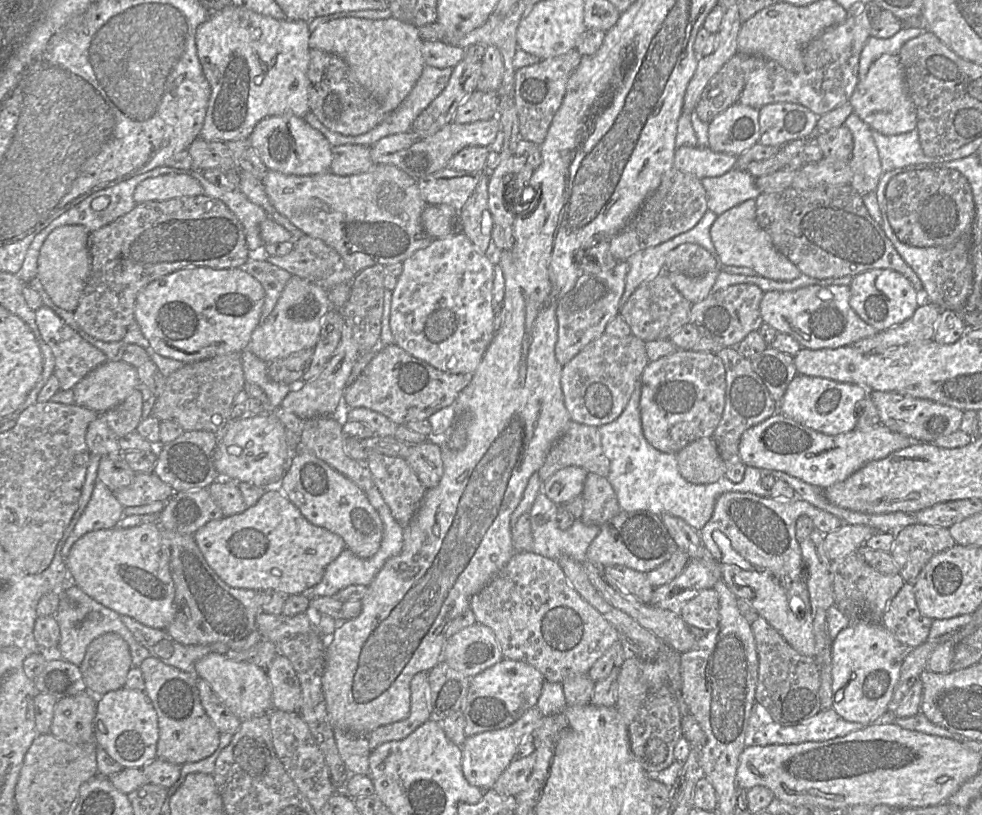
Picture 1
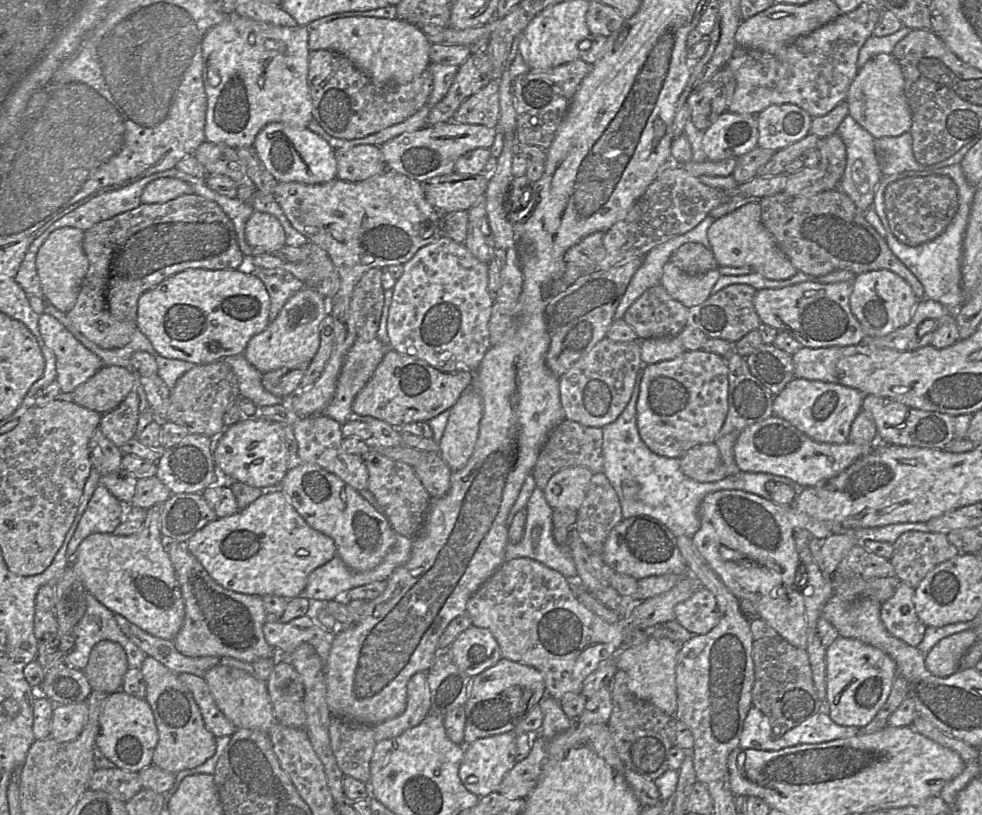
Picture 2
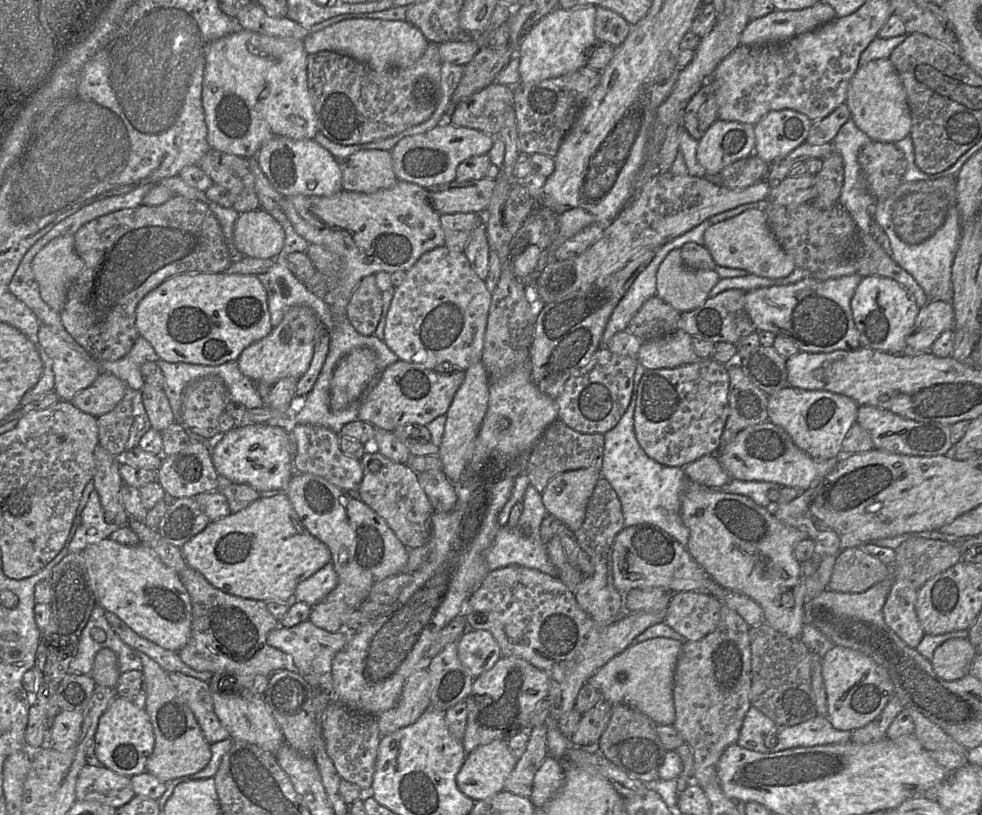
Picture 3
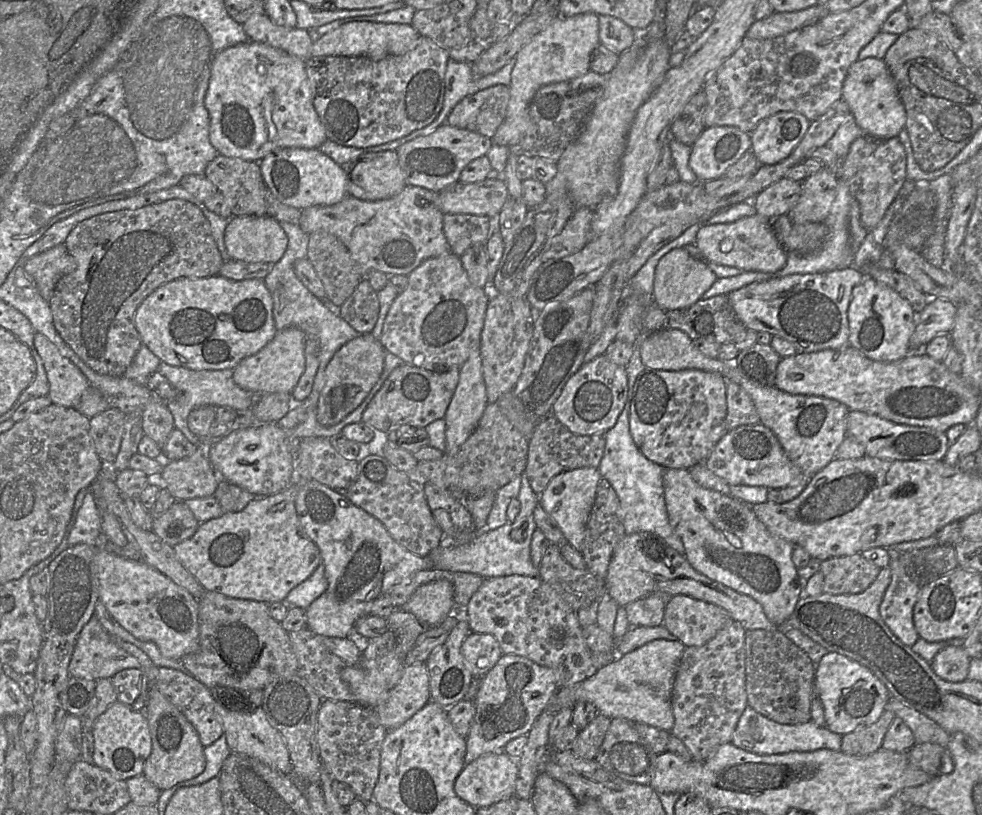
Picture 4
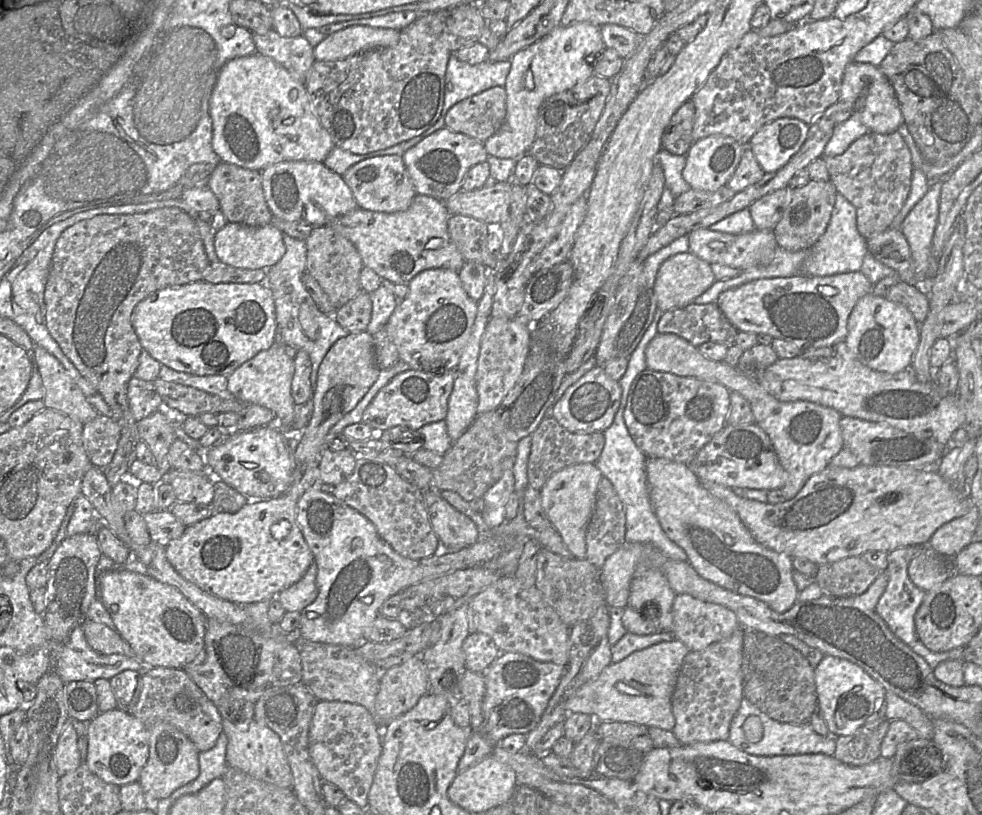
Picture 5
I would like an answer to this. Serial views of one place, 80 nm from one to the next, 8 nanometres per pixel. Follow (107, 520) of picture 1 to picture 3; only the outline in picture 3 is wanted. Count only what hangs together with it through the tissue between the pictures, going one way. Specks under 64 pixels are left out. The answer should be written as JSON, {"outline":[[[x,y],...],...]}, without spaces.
{"outline":[[[94,490],[81,515],[81,523],[69,544],[69,553],[81,553],[88,546],[107,539],[119,529],[105,521],[99,494]]]}

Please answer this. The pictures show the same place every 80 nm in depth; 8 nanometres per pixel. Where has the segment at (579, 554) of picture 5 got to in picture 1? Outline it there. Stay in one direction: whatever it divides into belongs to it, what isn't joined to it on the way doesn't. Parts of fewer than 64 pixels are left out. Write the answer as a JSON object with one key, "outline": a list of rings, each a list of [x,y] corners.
{"outline":[[[582,467],[563,468],[543,483],[542,491],[555,504],[564,505],[581,496],[587,475],[588,471]]]}

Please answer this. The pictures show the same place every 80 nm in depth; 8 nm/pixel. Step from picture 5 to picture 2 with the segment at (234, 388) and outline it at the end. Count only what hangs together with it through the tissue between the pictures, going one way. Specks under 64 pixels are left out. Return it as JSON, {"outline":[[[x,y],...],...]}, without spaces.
{"outline":[[[302,288],[287,300],[274,321],[249,340],[243,352],[244,357],[261,373],[303,362],[310,363],[319,348],[320,323],[327,314],[329,301],[313,289]]]}

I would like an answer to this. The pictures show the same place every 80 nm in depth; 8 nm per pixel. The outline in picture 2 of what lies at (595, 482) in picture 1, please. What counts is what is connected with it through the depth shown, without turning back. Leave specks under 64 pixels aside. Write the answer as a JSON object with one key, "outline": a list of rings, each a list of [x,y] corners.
{"outline":[[[594,473],[577,512],[575,529],[592,552],[601,554],[610,531],[623,519],[618,495],[606,475]]]}

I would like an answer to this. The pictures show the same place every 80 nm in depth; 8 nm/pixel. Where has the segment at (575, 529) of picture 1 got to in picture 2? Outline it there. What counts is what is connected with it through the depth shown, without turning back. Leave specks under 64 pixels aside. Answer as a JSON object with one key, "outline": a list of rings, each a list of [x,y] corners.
{"outline":[[[538,487],[533,490],[527,502],[526,509],[528,513],[523,537],[518,543],[509,542],[507,544],[505,549],[505,561],[521,557],[530,558],[558,571],[566,579],[575,581],[575,579],[577,579],[577,571],[569,549],[555,542],[553,536],[553,529],[555,527],[552,523],[554,509],[547,503],[543,490]]]}

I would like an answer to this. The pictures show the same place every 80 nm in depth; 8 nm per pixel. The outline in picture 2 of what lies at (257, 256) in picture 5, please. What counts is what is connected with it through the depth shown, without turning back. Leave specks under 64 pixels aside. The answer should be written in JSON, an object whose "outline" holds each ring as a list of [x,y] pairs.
{"outline":[[[254,211],[245,226],[245,238],[257,254],[272,253],[285,245],[283,226],[269,213]]]}

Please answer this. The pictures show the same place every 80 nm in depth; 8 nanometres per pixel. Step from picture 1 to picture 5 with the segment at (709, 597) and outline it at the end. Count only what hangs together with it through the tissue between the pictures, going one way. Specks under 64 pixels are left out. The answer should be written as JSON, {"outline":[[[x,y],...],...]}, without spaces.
{"outline":[[[677,594],[673,603],[672,634],[689,651],[700,651],[709,645],[729,638],[738,628],[739,621],[730,609],[698,600],[689,594]]]}

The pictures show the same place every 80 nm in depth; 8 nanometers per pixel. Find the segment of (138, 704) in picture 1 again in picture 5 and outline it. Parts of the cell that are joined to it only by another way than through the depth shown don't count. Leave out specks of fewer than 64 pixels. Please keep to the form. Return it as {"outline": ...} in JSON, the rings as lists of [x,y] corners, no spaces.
{"outline":[[[118,708],[100,713],[87,725],[88,754],[85,764],[106,783],[122,787],[139,780],[147,763],[150,748],[150,728],[133,714]]]}

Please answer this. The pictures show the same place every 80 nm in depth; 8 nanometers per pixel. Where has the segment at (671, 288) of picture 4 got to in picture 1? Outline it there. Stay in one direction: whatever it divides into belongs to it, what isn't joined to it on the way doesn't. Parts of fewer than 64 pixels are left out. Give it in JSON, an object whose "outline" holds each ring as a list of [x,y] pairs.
{"outline":[[[719,270],[701,276],[688,276],[679,272],[667,272],[673,286],[691,304],[704,300],[710,293]]]}

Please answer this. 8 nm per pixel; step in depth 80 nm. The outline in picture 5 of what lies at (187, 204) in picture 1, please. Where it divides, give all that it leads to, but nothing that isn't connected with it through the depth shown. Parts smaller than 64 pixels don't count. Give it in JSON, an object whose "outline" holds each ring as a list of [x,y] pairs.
{"outline":[[[176,207],[159,208],[137,214],[95,216],[70,226],[57,240],[44,291],[46,326],[65,356],[72,362],[80,375],[88,381],[88,383],[95,389],[96,393],[98,393],[108,405],[111,411],[111,416],[118,423],[120,430],[125,425],[135,424],[137,426],[137,421],[130,411],[127,399],[128,383],[134,375],[138,366],[139,356],[143,350],[138,336],[132,326],[132,313],[135,307],[147,296],[157,292],[158,290],[202,280],[204,272],[210,263],[211,262],[206,255],[203,241],[194,220],[187,213]]]}

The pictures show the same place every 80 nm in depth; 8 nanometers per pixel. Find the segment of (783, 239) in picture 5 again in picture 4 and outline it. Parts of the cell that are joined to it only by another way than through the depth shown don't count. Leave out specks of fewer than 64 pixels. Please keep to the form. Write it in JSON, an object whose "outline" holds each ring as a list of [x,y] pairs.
{"outline":[[[827,168],[801,182],[800,197],[787,213],[795,224],[823,222],[830,213],[838,191],[838,179]]]}

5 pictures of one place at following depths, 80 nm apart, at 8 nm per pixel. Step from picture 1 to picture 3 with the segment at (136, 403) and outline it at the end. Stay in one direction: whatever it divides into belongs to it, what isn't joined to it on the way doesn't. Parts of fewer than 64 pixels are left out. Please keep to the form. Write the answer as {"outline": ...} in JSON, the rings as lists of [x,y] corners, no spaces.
{"outline":[[[126,394],[114,409],[97,417],[98,444],[114,456],[121,455],[132,423],[132,401]]]}

